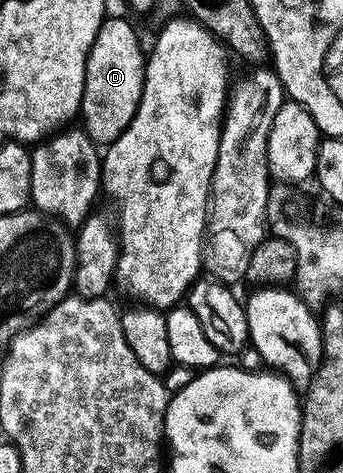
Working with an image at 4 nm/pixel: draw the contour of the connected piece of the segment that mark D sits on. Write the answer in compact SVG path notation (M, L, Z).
M105 18L98 29L98 37L94 37L94 45L90 45L90 53L86 61L86 77L84 78L84 92L80 102L79 118L84 119L82 130L92 138L97 145L113 143L134 121L136 110L142 97L144 88L144 64L146 62L145 48L140 48L140 39L136 31L124 19Z

